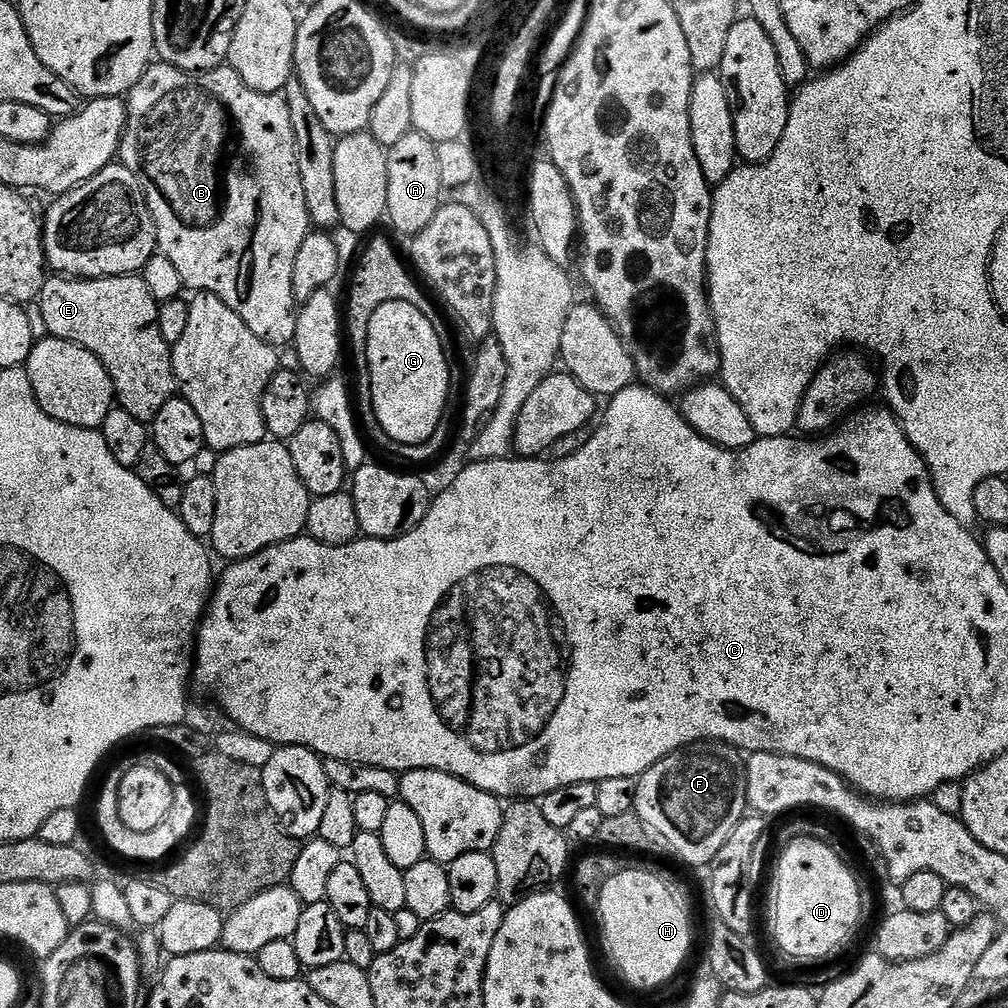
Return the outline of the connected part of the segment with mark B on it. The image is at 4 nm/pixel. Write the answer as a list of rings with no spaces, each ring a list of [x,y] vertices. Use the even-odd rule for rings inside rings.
[[[156,62],[144,71],[140,81],[126,93],[126,103],[128,124],[124,127],[124,137],[120,139],[118,160],[127,168],[139,170],[146,180],[148,175],[148,180],[152,183],[148,184],[147,180],[143,189],[146,202],[150,206],[150,214],[154,218],[159,255],[170,258],[170,263],[176,267],[178,274],[182,274],[185,289],[193,293],[209,292],[222,298],[222,302],[226,302],[226,306],[230,306],[230,310],[234,310],[234,314],[238,314],[238,318],[242,318],[242,322],[246,322],[246,326],[250,326],[250,330],[254,330],[258,338],[262,338],[277,350],[287,349],[296,333],[298,311],[294,298],[294,258],[298,258],[298,249],[310,231],[310,221],[306,210],[306,197],[302,195],[302,174],[298,174],[294,126],[290,126],[290,110],[283,95],[250,90],[250,86],[246,86],[246,82],[238,78],[231,66],[221,66],[212,72],[196,75],[175,68],[172,64]]]

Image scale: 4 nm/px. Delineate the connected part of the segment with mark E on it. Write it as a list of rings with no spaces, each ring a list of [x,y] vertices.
[[[52,274],[45,279],[42,290],[38,297],[38,303],[42,310],[42,318],[39,323],[42,325],[43,331],[47,335],[65,340],[66,342],[74,342],[78,346],[82,346],[86,350],[90,350],[90,354],[94,354],[94,358],[98,358],[102,362],[102,366],[106,366],[106,374],[110,374],[112,385],[116,391],[115,403],[126,410],[126,414],[134,414],[134,418],[150,422],[158,414],[158,410],[162,410],[162,406],[166,406],[166,402],[170,402],[173,396],[177,395],[178,385],[176,383],[176,375],[172,369],[172,350],[166,342],[166,338],[162,338],[162,334],[158,330],[158,314],[160,313],[160,304],[150,294],[150,290],[146,286],[146,282],[139,275],[134,276],[103,276],[101,280],[81,280],[70,276],[61,276]]]

